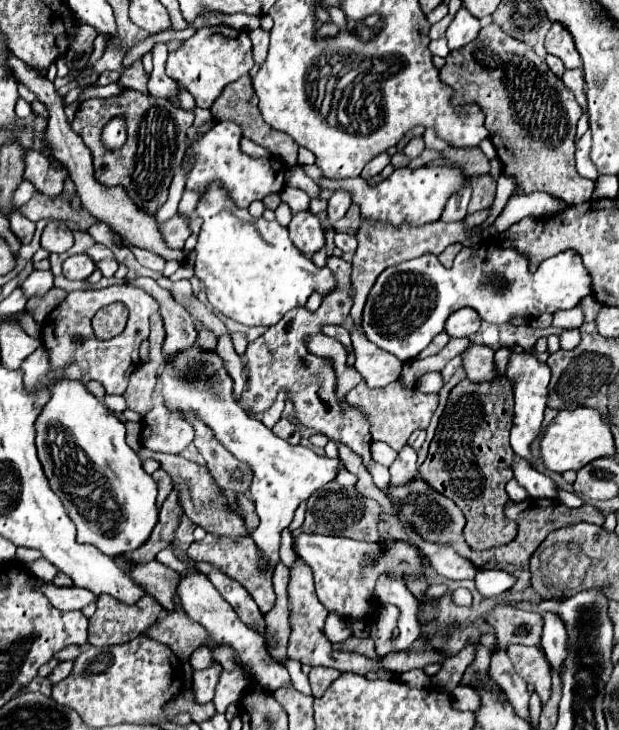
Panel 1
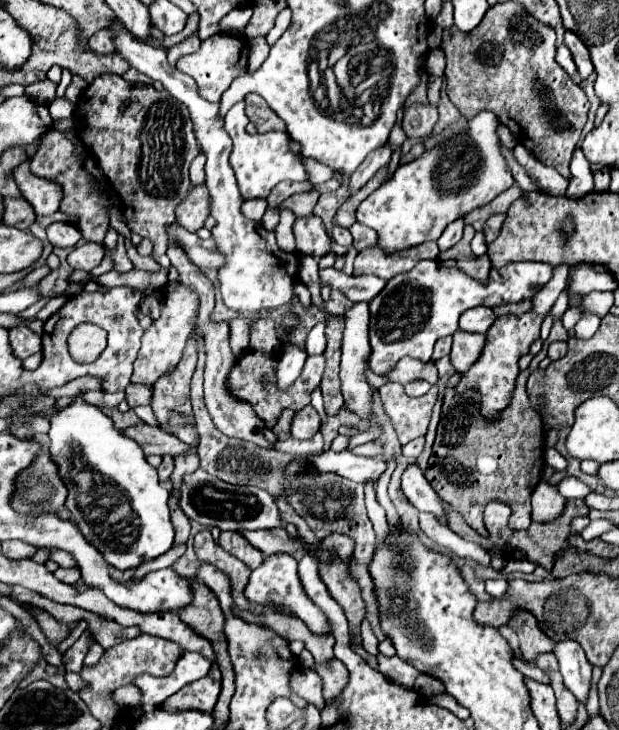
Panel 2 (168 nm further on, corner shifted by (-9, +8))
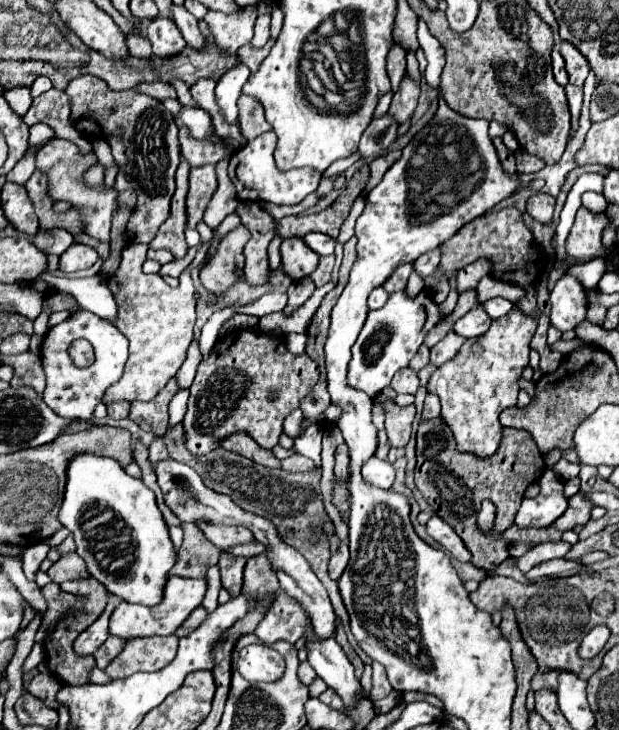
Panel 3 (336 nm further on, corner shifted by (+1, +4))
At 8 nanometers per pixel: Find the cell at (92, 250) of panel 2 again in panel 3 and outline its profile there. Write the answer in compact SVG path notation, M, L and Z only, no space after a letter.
M73 243L73 245L61 255L59 269L65 271L65 273L79 271L79 269L89 269L97 259L99 259L99 255L97 255L97 251L95 251L93 247L83 245L83 243Z

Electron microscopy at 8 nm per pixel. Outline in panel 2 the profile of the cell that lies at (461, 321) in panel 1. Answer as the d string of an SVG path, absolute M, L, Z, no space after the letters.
M473 307L461 315L459 329L469 331L469 333L485 333L493 325L495 319L497 319L497 315L493 313L493 309Z

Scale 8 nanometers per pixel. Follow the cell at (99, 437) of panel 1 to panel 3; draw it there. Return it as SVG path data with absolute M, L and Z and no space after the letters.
M77 453L67 463L67 485L59 521L71 531L77 545L77 555L87 563L87 571L101 581L109 593L129 603L157 605L161 601L161 589L169 577L169 569L175 563L173 543L169 539L167 525L157 509L155 495L145 487L141 479L125 473L119 461L93 453Z

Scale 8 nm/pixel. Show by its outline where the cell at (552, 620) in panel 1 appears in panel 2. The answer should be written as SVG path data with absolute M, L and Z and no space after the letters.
M561 641L555 647L555 657L559 659L559 671L563 675L565 687L577 697L579 703L587 703L589 689L591 689L591 663L579 643L575 641Z

